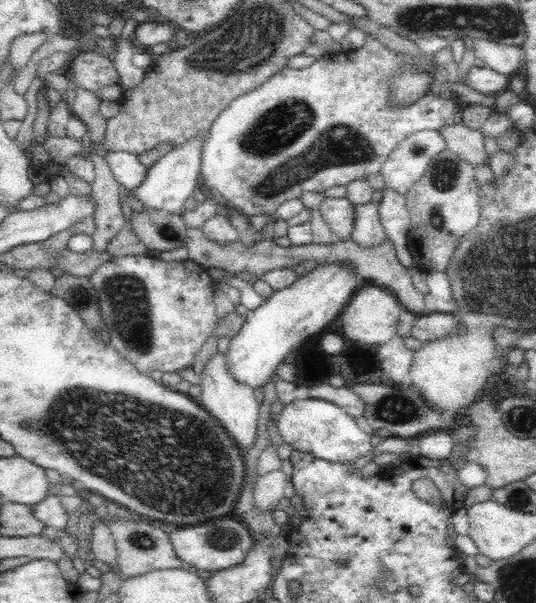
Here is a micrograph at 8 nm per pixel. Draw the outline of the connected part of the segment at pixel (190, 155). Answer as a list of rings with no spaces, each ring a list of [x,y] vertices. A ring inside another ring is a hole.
[[[195,138],[183,143],[180,147],[172,148],[165,156],[162,156],[153,166],[147,169],[143,182],[128,191],[129,204],[133,198],[140,201],[144,207],[159,209],[169,213],[179,213],[186,200],[192,196],[193,190],[199,178],[199,158],[201,158],[201,146],[204,138]]]

